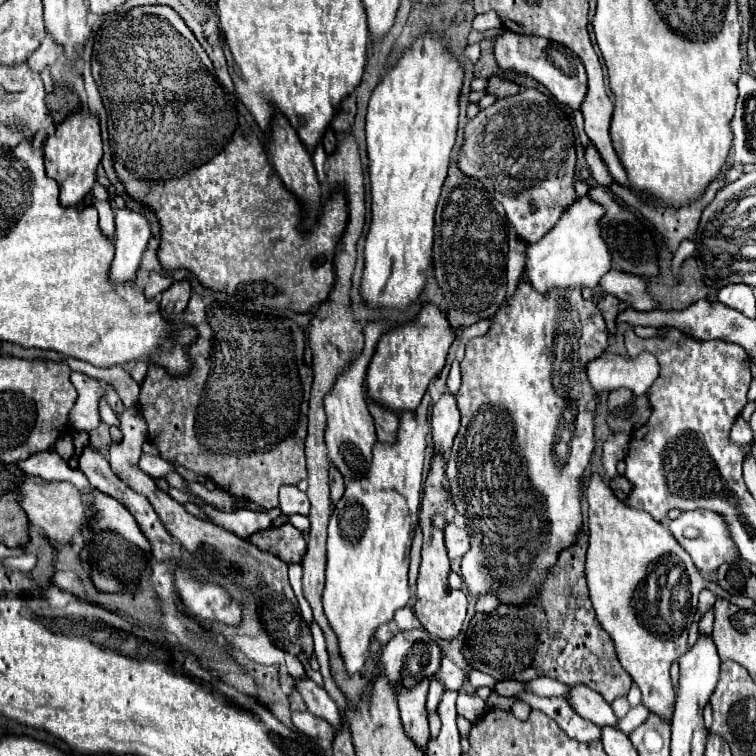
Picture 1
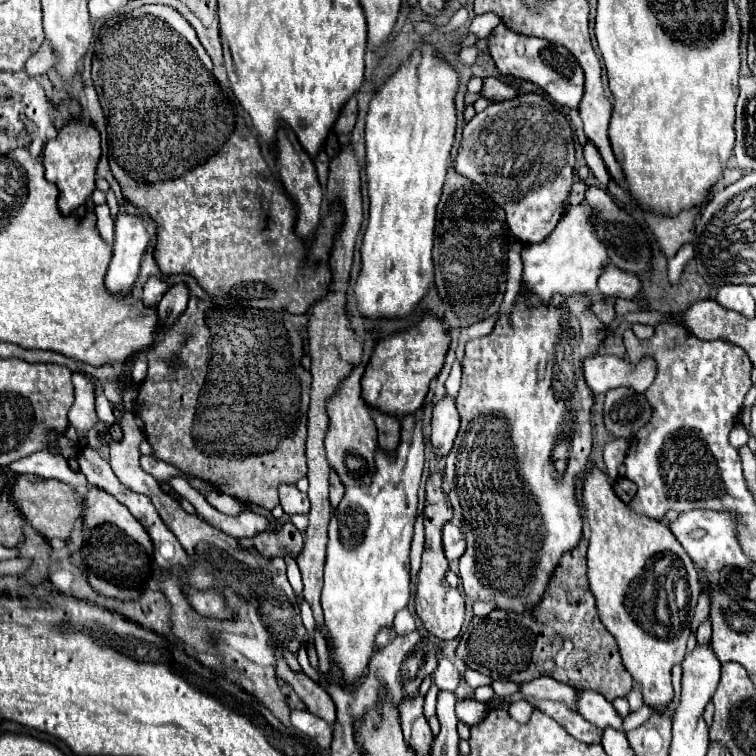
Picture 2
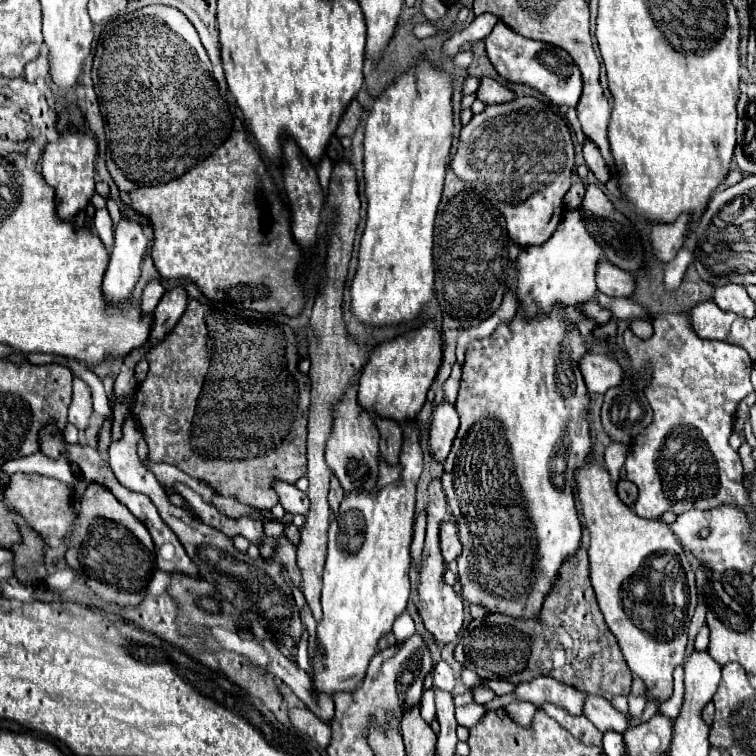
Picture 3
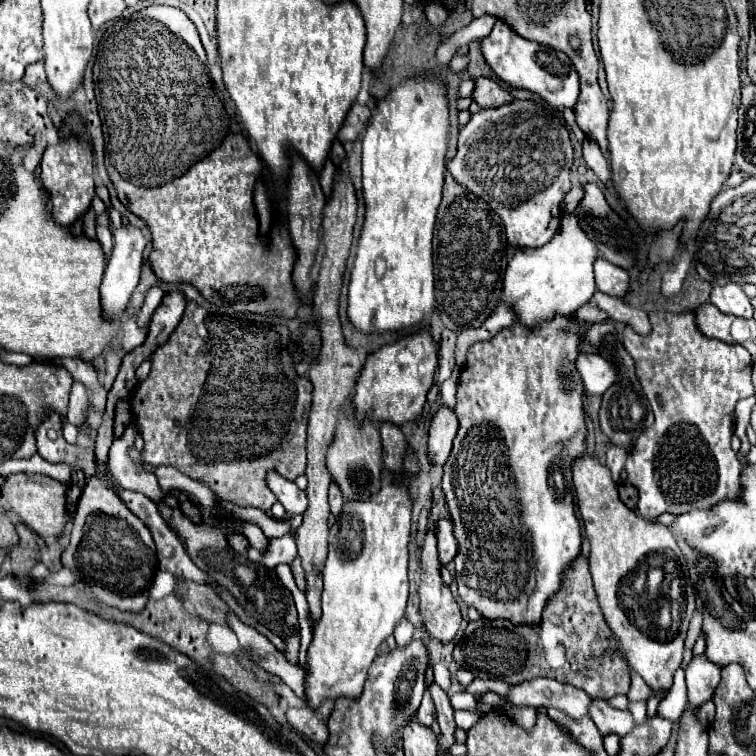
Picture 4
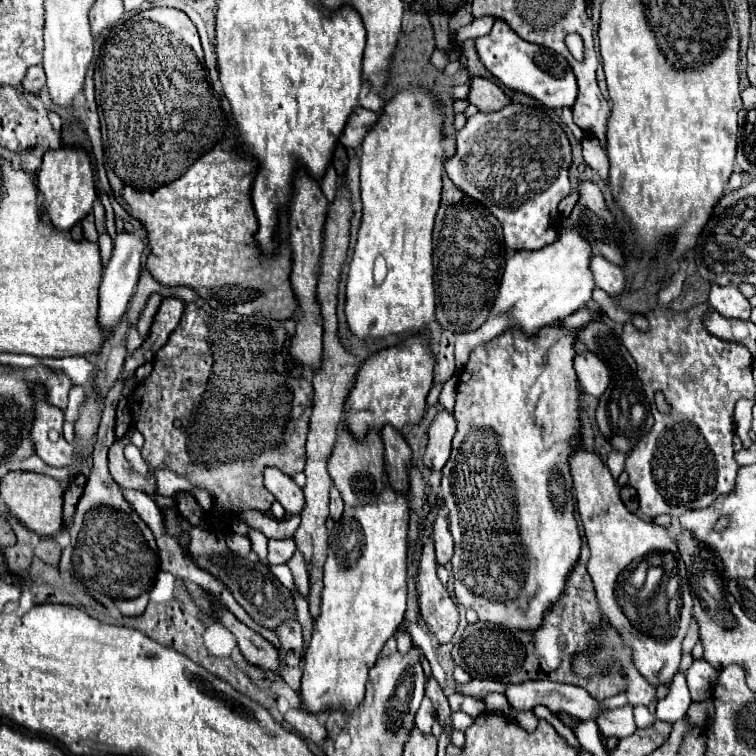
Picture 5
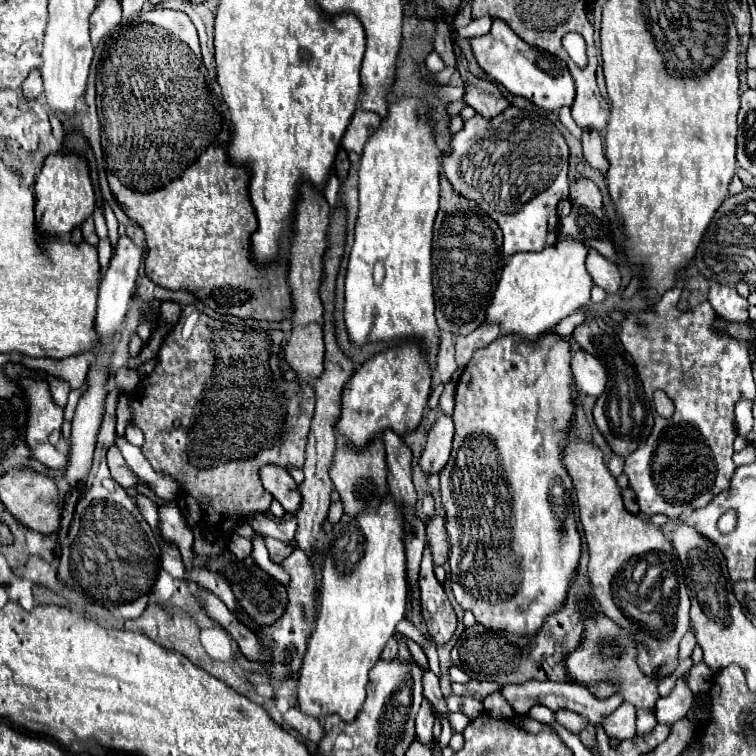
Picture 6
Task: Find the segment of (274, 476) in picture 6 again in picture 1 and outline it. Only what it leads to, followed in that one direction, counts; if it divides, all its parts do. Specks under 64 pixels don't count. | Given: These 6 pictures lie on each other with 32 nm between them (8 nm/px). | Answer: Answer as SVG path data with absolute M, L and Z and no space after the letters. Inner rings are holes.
M282 486L280 488L280 510L284 514L308 514L310 502L304 492L300 492L296 486Z

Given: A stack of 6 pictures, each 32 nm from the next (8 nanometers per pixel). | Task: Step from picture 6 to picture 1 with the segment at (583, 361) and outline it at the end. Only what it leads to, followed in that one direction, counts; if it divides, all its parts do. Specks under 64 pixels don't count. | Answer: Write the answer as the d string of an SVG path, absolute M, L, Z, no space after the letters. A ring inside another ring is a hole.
M644 352L634 360L626 360L618 354L602 354L586 364L588 382L596 392L630 388L636 396L646 394L658 376L658 360Z

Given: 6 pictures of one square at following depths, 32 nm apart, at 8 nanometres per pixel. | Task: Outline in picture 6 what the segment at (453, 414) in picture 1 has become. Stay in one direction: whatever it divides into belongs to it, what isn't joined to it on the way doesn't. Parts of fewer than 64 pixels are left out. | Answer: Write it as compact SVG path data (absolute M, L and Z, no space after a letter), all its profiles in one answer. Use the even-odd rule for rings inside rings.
M440 416L432 430L428 432L428 444L420 456L420 470L424 476L432 476L438 474L450 456L450 448L452 448L452 436L454 436L454 422L448 416Z

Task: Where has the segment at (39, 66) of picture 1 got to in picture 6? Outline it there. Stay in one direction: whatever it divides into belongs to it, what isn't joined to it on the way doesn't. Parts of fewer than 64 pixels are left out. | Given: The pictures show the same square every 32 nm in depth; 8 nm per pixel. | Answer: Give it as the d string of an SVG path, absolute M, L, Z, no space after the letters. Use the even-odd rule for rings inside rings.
M34 70L28 80L22 84L22 92L24 92L24 98L28 100L34 100L42 94L42 78L40 78L40 70Z

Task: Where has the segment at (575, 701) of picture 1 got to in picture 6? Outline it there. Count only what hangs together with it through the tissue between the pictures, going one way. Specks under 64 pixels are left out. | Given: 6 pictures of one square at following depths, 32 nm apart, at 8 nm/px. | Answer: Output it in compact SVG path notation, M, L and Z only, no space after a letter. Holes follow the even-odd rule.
M622 704L604 722L604 730L610 738L618 738L618 740L632 738L636 732L636 708L632 708L632 704Z

